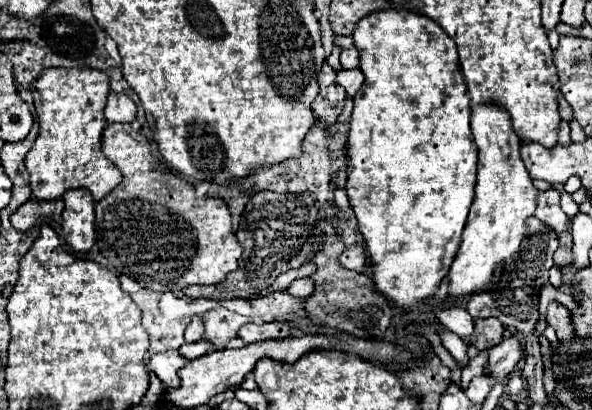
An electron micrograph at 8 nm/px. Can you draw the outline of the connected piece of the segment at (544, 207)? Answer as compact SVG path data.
M550 188L544 192L538 192L536 200L536 212L534 216L542 222L546 222L556 234L562 234L568 230L568 216L560 208L560 192Z

